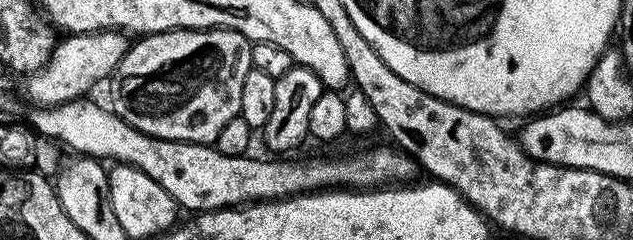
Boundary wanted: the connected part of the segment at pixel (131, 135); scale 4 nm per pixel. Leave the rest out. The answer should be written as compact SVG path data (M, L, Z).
M75 101L61 103L55 107L39 107L31 110L30 123L37 134L46 136L59 144L68 146L82 157L93 157L99 161L114 159L115 164L129 165L140 169L152 181L159 183L162 188L178 204L179 208L190 210L190 213L204 211L220 211L224 207L241 207L251 201L268 199L289 199L292 195L304 195L327 189L381 189L387 185L406 185L415 178L415 160L405 151L390 147L376 147L363 155L350 155L347 159L290 159L294 157L270 157L274 159L250 159L249 154L228 157L220 153L212 145L205 143L177 143L171 139L153 139L128 125L113 110L101 107L98 103Z

